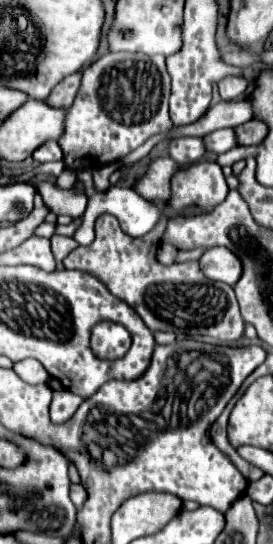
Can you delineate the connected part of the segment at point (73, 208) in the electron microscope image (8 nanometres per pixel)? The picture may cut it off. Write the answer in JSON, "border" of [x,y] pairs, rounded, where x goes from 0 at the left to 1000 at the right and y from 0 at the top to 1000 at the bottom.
{"border":[[[168,331],[125,335],[125,346],[154,357],[168,379],[198,393],[249,393],[264,401],[286,401],[308,393],[315,360],[278,346],[234,349],[234,346],[212,346],[198,335],[168,335]]]}

